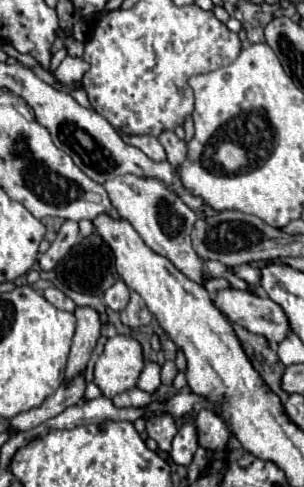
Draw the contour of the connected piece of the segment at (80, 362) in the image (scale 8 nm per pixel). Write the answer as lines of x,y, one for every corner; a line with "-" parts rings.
76,307
74,315
78,319
78,325
72,339
70,357
64,369
64,375
66,375
64,381
78,377
86,369
92,349
100,337
100,315
92,307

